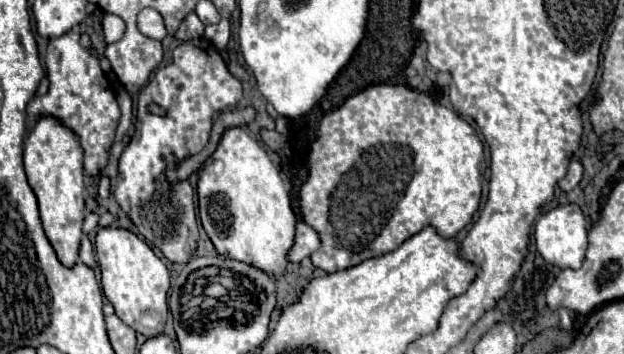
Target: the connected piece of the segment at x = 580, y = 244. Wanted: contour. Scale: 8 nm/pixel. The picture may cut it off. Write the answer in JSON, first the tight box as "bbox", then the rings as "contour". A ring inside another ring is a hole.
{"bbox":[535,203,587,269],"contour":[[[567,203],[547,211],[535,225],[535,243],[547,263],[553,263],[561,269],[581,267],[587,251],[587,221],[581,207],[575,203]]]}

